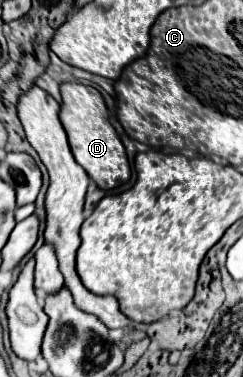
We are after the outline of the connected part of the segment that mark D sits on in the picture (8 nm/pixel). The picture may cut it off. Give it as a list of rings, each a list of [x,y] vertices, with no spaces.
[[[66,82],[60,86],[62,90],[62,108],[60,120],[68,134],[68,142],[76,162],[86,170],[86,174],[102,188],[112,190],[130,180],[130,164],[126,158],[124,144],[120,142],[114,126],[110,124],[110,114],[102,94],[88,84]]]

